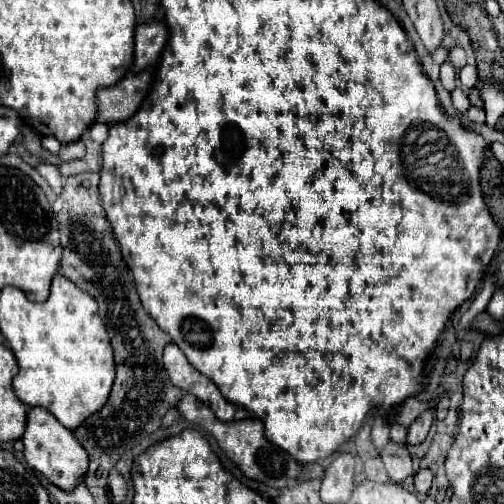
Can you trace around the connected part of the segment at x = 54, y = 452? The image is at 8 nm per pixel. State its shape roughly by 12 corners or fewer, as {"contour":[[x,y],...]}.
{"contour":[[33,407],[23,445],[27,465],[73,491],[87,451],[49,411]]}

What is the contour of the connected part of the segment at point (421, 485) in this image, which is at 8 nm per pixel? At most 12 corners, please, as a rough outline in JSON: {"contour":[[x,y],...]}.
{"contour":[[419,469],[415,473],[415,489],[429,493],[433,485],[431,469]]}

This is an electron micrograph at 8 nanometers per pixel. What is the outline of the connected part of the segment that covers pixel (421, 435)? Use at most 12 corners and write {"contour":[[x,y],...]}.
{"contour":[[427,409],[407,429],[407,445],[421,445],[433,423]]}

